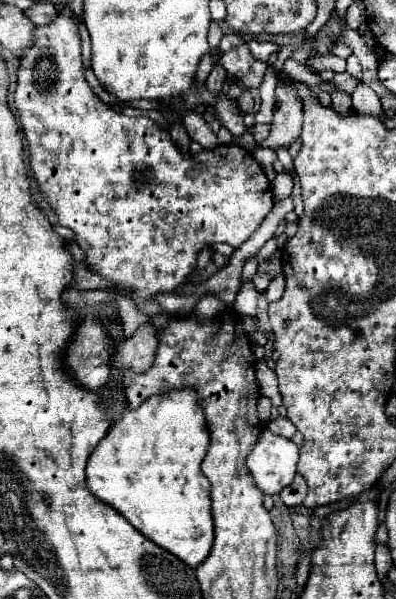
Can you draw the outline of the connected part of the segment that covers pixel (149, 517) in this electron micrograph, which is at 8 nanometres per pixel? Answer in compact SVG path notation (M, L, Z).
M170 390L170 392L164 392L164 394L156 394L156 396L150 396L146 402L142 402L142 406L138 406L136 410L130 410L126 408L118 420L112 422L108 434L100 440L98 448L92 452L90 460L88 460L88 466L86 466L86 486L88 490L98 498L102 500L104 504L112 506L114 510L118 510L126 520L132 522L132 526L142 532L146 538L150 538L154 544L162 546L164 550L172 552L174 556L182 558L182 562L186 562L190 568L196 568L200 562L206 560L206 554L210 554L210 546L214 542L214 524L212 524L212 512L210 512L210 484L206 480L206 476L202 474L200 470L200 462L202 458L206 456L208 452L208 444L210 444L210 434L208 434L208 426L206 426L206 418L204 418L204 408L198 400L198 392L194 390Z

